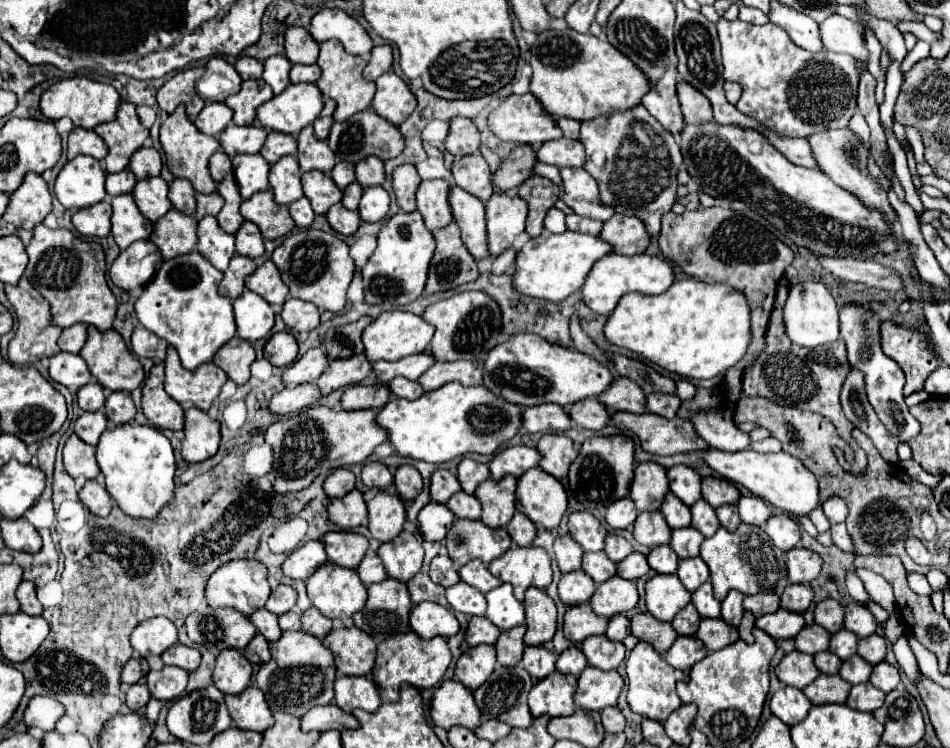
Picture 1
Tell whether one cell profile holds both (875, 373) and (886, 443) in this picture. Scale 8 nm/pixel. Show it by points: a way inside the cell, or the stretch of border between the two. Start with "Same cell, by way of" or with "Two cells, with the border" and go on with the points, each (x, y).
Two cells, with the border (849, 363), (852, 363), (858, 370), (863, 372), (867, 397), (878, 418), (895, 437), (902, 440)

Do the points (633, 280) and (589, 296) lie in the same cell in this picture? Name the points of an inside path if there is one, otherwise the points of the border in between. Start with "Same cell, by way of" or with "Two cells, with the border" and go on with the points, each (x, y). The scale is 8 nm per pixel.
Same cell, by way of (631, 275)

